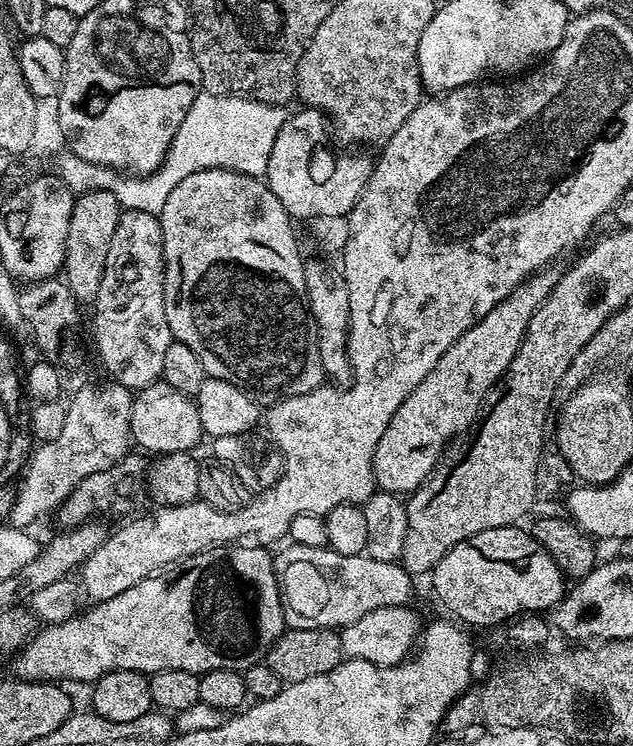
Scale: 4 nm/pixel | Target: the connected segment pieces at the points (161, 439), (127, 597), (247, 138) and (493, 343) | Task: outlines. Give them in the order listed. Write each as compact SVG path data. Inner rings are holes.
M157 382L139 389L133 395L132 409L130 410L130 430L132 431L135 447L145 448L145 450L140 450L143 450L145 453L152 452L151 454L192 452L195 449L195 444L199 442L200 436L203 437L205 435L202 418L196 409L195 399L186 394L182 394L178 390L174 390L174 386L163 382Z
M264 546L209 548L207 552L199 552L183 561L177 576L151 576L149 580L138 582L138 586L130 586L130 590L122 590L122 594L114 598L93 603L89 612L81 611L61 619L61 624L52 624L41 632L39 629L15 653L15 675L21 680L33 682L95 682L98 677L114 670L134 670L145 674L167 668L190 670L197 674L210 670L244 673L267 657L272 644L286 630L286 609L280 599L280 588L276 585L276 565L268 552L269 549Z
M201 94L194 98L186 118L182 118L182 126L178 126L178 134L168 147L168 153L163 162L160 163L160 169L156 172L151 172L149 176L124 175L114 168L86 162L82 158L75 156L70 150L64 150L64 153L57 158L57 169L55 168L55 171L74 194L106 190L114 193L118 198L118 202L127 211L158 214L162 210L162 206L166 206L166 198L170 198L170 190L174 190L174 186L178 186L178 182L182 182L182 178L186 178L198 170L229 168L247 176L263 177L268 170L270 150L274 146L274 138L278 138L278 130L284 125L285 119L285 109L280 106L260 104L257 100L250 100L242 96L209 96Z
M548 274L529 276L501 304L494 306L494 310L490 310L490 314L486 314L486 318L482 318L473 328L466 330L466 334L462 334L462 338L458 338L458 342L454 342L454 346L450 346L450 350L446 350L446 354L442 354L442 358L436 363L434 370L430 370L430 374L426 374L426 378L422 378L422 382L418 382L418 386L414 386L414 390L406 398L406 402L402 402L402 406L398 406L394 418L390 418L390 426L386 426L386 434L382 434L382 438L378 442L378 450L374 450L372 473L376 479L377 489L397 494L415 492L441 463L440 455L444 452L444 444L450 443L459 432L473 427L474 421L481 415L480 403L487 398L492 384L501 383L518 346L524 341L530 318L552 292L553 277L544 275Z

